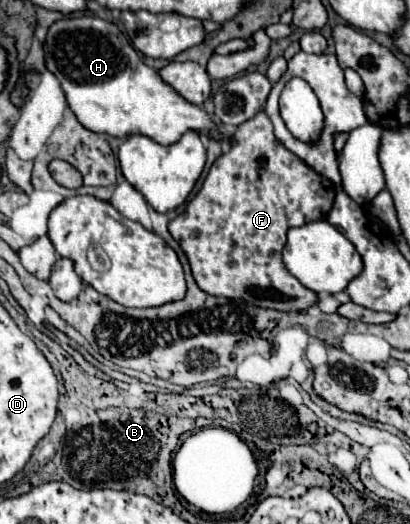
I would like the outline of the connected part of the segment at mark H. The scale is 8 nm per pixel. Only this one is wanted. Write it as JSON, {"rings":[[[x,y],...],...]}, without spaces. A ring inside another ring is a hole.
{"rings":[[[91,16],[63,18],[49,28],[47,46],[47,68],[59,78],[67,104],[77,120],[91,132],[119,138],[141,134],[165,146],[179,142],[179,138],[189,130],[219,142],[227,138],[205,106],[187,102],[175,88],[167,86],[153,68],[141,62],[115,24]],[[95,28],[99,28],[97,36]]]}

